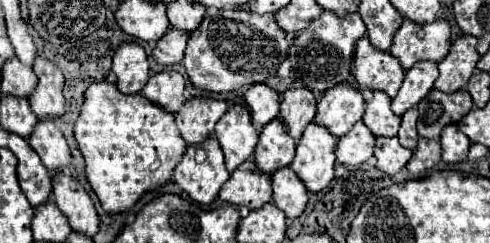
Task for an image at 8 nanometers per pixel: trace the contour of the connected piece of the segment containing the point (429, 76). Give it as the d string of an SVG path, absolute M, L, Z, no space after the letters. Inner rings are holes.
M419 61L417 65L413 65L405 73L403 85L391 103L393 113L401 117L405 111L415 107L423 97L427 97L429 91L433 89L437 75L439 75L437 63L433 63L433 61Z

